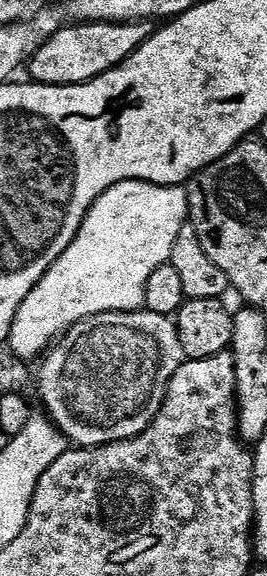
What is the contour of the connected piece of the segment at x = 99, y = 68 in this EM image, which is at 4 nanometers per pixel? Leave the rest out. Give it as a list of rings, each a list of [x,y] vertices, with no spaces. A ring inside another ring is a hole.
[[[74,23],[52,34],[34,52],[28,70],[39,85],[83,85],[133,55],[150,38],[151,32],[151,26],[146,23]]]

